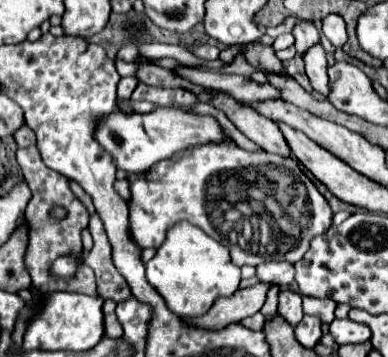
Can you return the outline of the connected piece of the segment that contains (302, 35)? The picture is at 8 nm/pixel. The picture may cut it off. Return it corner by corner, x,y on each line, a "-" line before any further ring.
301,21
299,25
295,25
293,37
295,37
297,55
301,55
301,57
307,53
307,49
311,49
315,43
319,43
319,31
315,29
313,23
307,23
307,21

